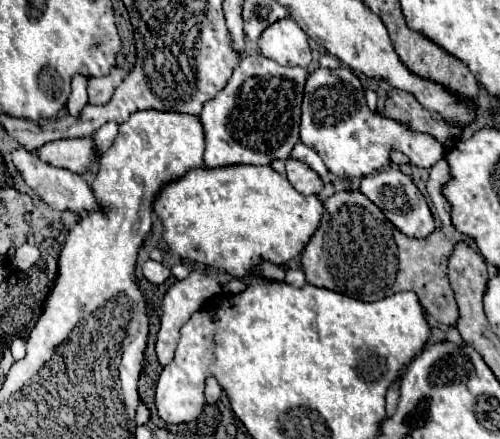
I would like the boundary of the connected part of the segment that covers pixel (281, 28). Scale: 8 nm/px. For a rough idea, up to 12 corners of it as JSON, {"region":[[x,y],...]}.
{"region":[[293,18],[273,22],[259,50],[283,66],[307,68],[311,48]]}

